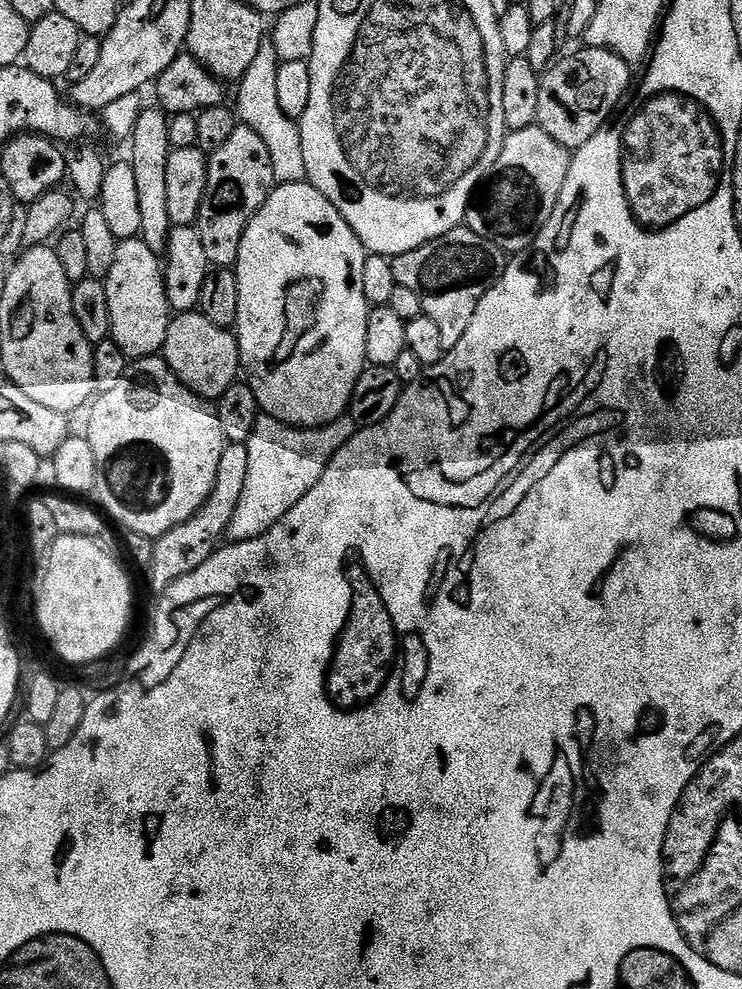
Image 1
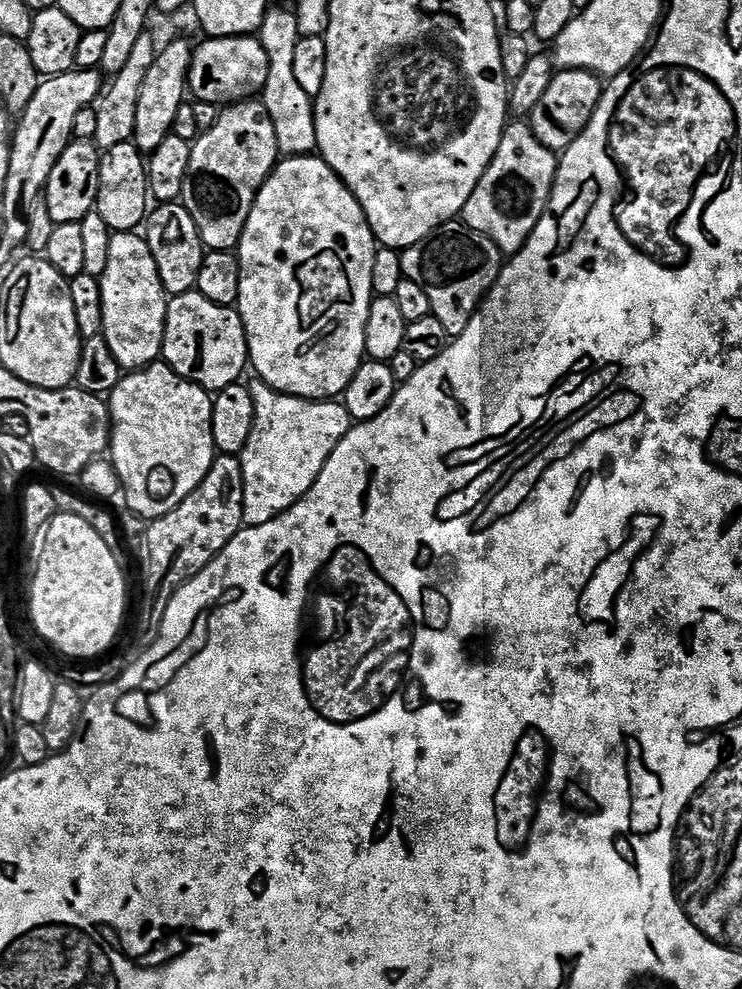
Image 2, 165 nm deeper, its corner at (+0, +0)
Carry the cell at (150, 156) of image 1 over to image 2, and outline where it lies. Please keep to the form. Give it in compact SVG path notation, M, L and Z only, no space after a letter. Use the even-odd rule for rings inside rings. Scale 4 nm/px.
M172 40L168 45L161 47L156 54L156 60L146 73L143 79L142 88L138 95L137 110L135 111L135 123L132 140L137 148L145 154L151 154L166 142L166 138L173 135L172 127L174 118L178 118L178 110L186 102L186 93L188 92L188 71L192 65L193 45L187 44L184 40Z

